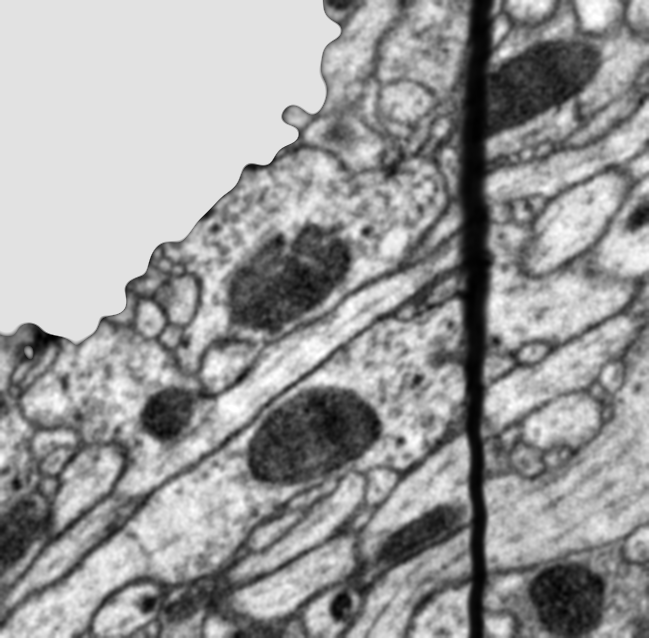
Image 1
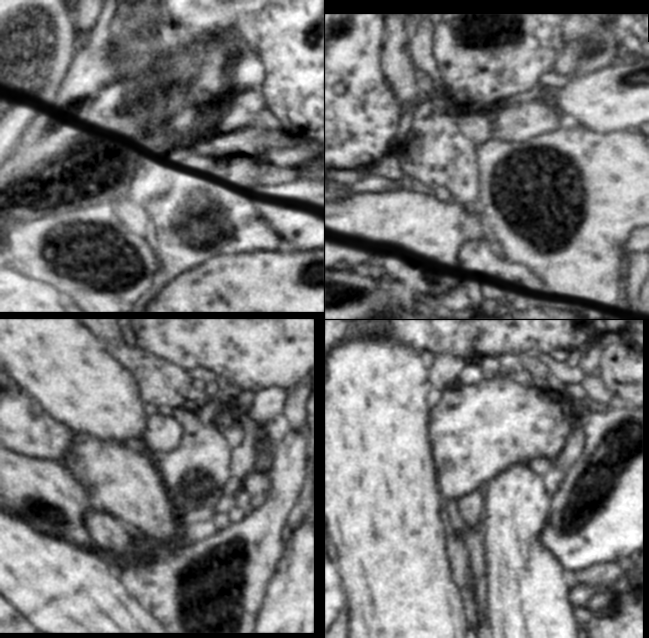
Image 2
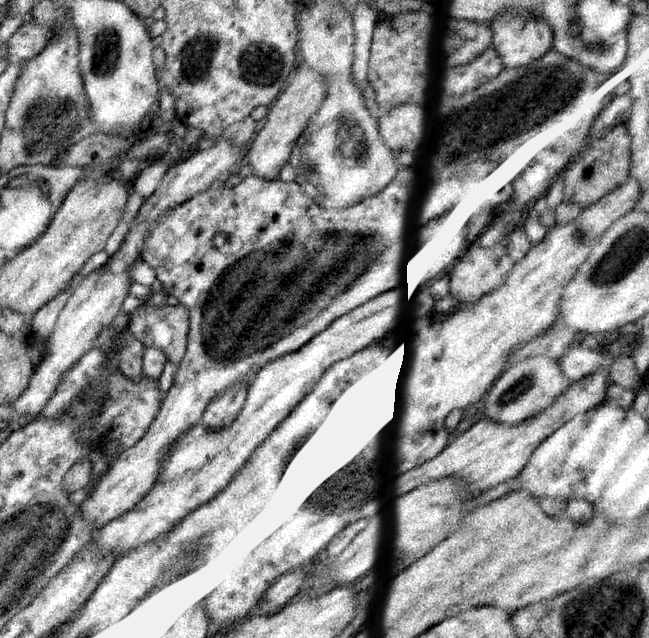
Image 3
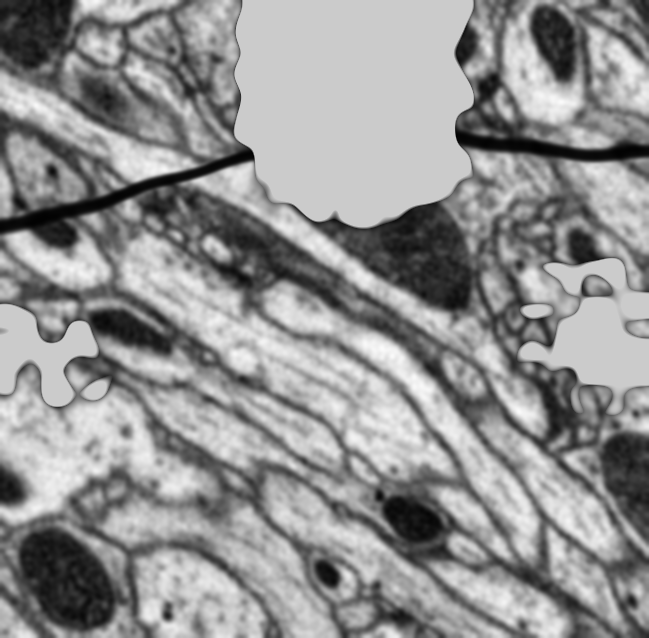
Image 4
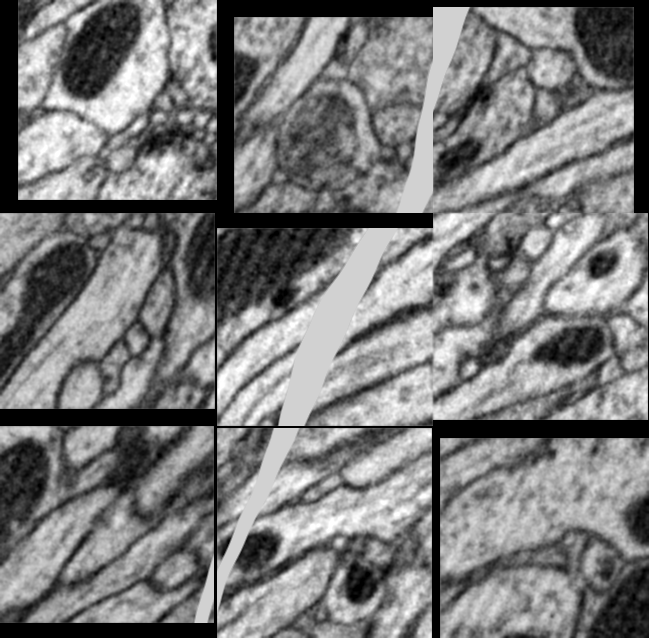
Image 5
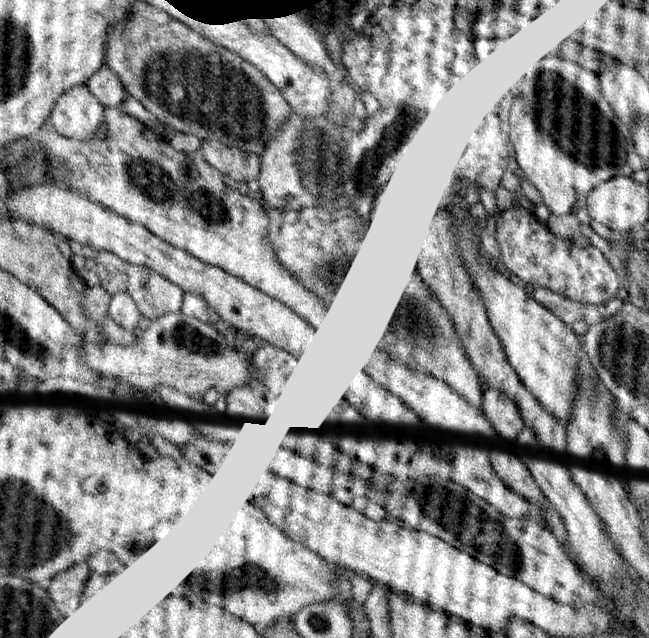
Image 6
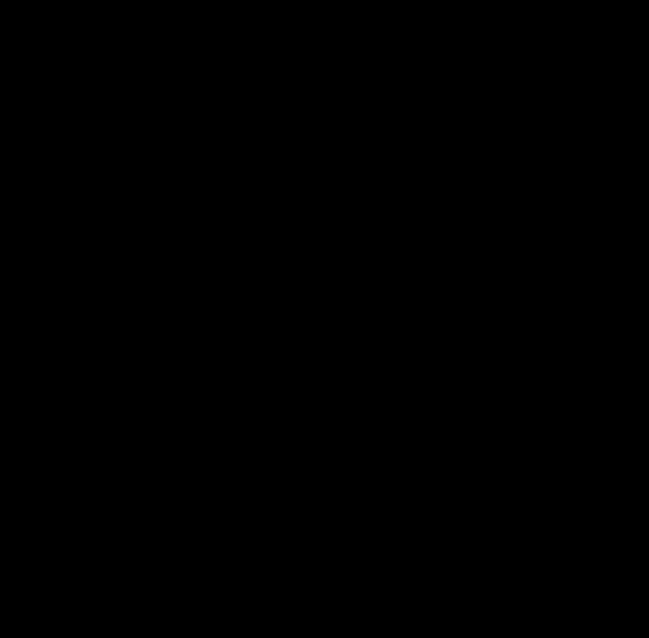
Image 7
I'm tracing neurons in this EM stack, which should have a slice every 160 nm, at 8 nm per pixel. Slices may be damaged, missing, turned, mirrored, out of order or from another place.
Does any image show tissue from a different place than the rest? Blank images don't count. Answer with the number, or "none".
2

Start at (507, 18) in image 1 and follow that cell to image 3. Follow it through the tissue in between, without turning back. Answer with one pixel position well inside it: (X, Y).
(460, 80)

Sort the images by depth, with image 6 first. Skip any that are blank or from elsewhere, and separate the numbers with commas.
6, 5, 4, 3, 1

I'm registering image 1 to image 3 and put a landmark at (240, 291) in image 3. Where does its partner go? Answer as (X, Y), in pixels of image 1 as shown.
(249, 270)

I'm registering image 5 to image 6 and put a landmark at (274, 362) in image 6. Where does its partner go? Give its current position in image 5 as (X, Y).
(382, 330)

